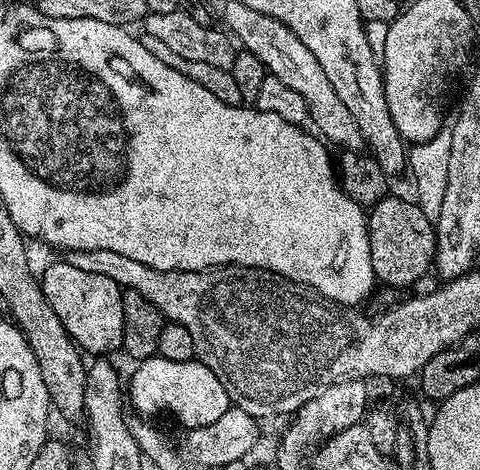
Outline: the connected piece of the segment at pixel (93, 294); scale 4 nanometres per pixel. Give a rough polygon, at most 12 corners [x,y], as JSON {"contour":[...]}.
{"contour":[[59,262],[48,306],[83,353],[121,349],[123,289]]}

